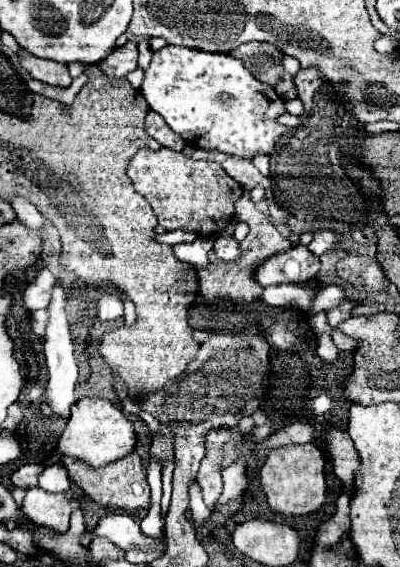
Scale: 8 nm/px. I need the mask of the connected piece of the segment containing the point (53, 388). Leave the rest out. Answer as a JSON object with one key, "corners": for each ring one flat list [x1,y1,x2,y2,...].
{"corners":[[58,278,54,288,52,288,52,300,48,304,48,324,46,324,46,334,44,334,44,356,46,356,46,366,48,366,48,384,46,384,46,404,52,408,54,416,60,418,70,418,70,406,76,402,74,388,78,380,78,366,74,358,74,346,72,346,72,336,66,324,66,288,62,286,62,280]]}

